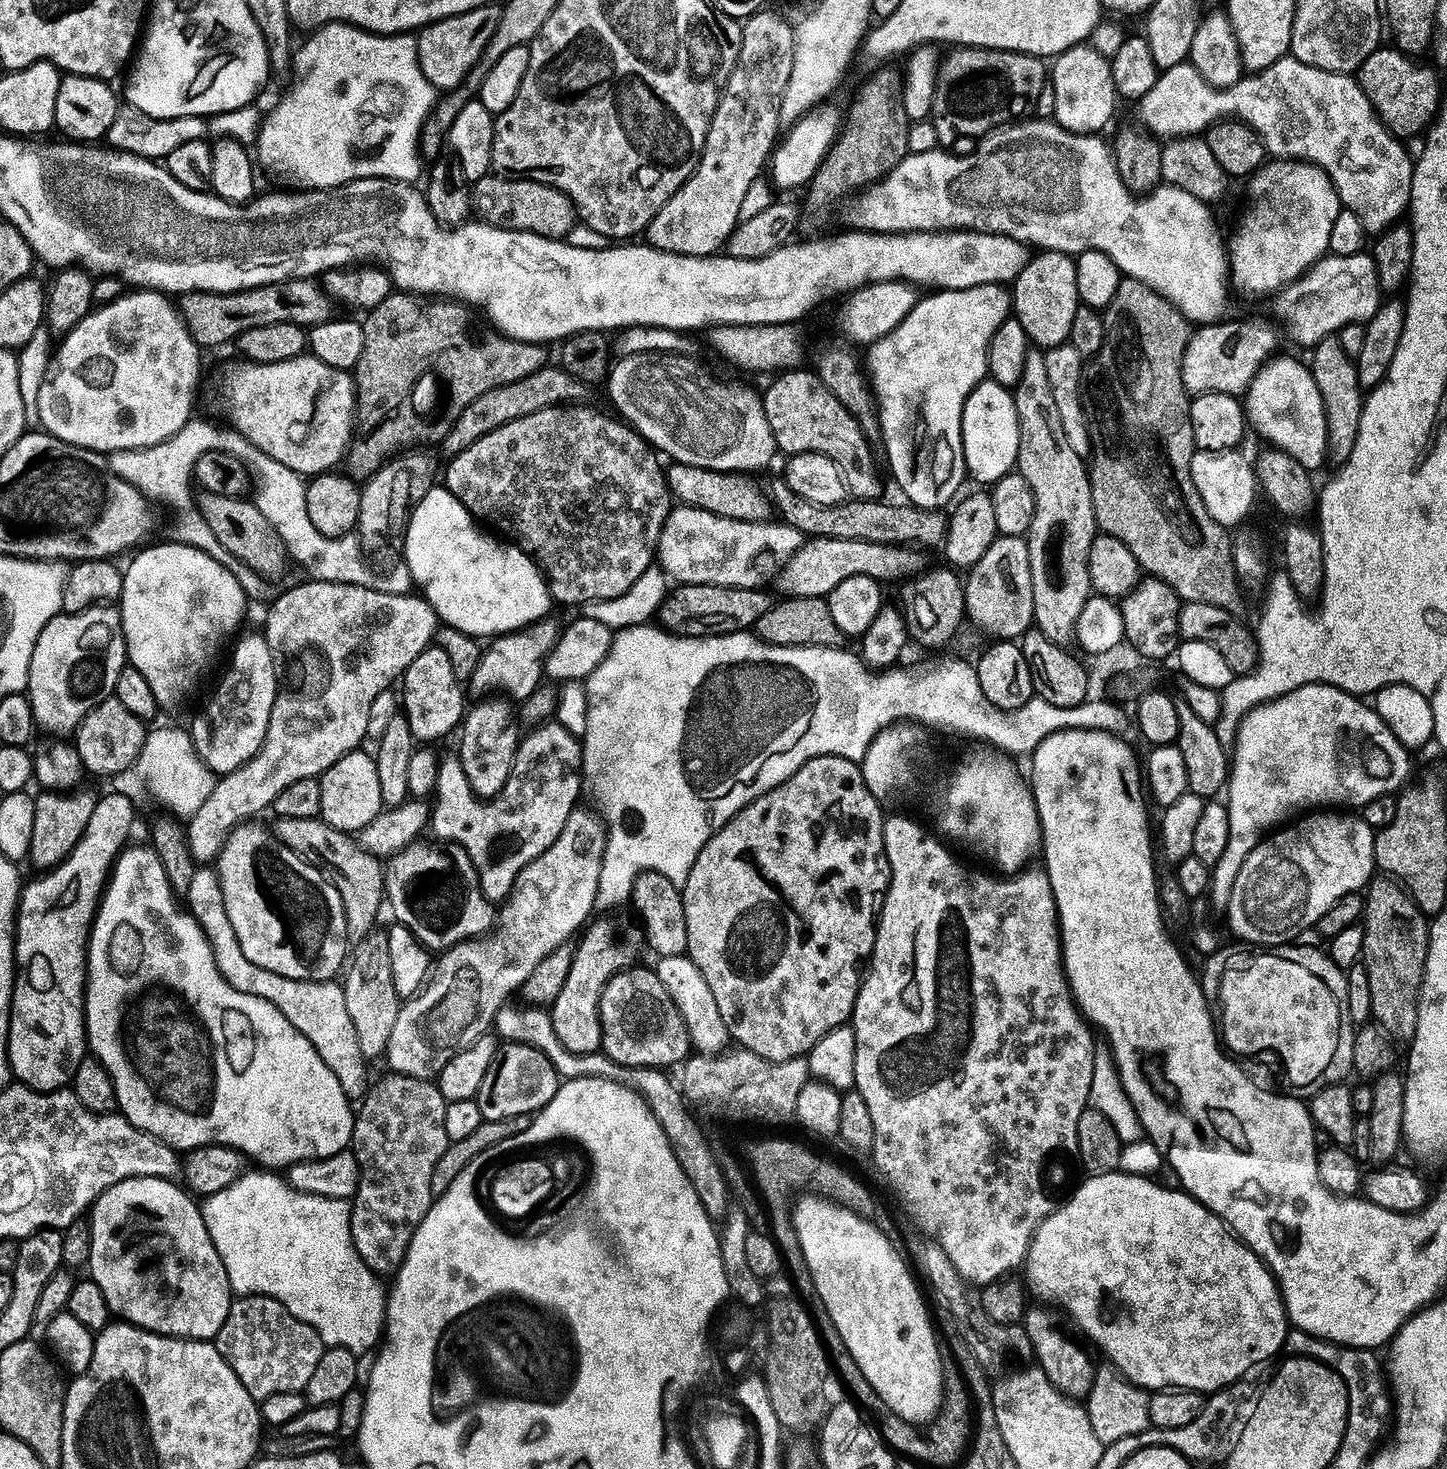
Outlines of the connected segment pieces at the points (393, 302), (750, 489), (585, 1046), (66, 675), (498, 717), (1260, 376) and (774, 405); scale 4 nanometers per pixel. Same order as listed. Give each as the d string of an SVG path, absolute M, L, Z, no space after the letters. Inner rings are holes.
M396 290L386 298L386 302L371 309L365 316L368 317L363 317L362 323L366 346L363 347L362 358L354 369L358 393L358 423L354 428L356 437L346 457L347 475L357 482L368 481L382 465L413 446L423 445L420 444L423 440L443 442L449 431L446 426L453 425L471 403L477 402L478 398L490 390L498 390L499 387L510 386L512 383L521 382L524 378L538 374L550 364L547 352L549 349L545 345L514 341L489 326L485 317L477 314L467 304L451 298L429 298ZM431 368L440 375L440 380L444 383L444 397L440 400L440 409L430 413L428 420L422 421L421 424L416 420L404 420L400 428L392 428L396 420L392 417L391 410L384 405L384 400L406 399L415 390L416 383Z
M678 462L671 465L666 472L669 492L685 507L704 509L718 517L732 521L750 521L767 523L774 514L774 507L769 495L749 477L742 474L722 473L714 470L694 467Z
M604 914L587 925L575 949L573 968L562 992L550 1007L553 1030L566 1052L575 1056L593 1056L601 1051L604 1039L600 1029L600 999L610 982L619 972L633 967L640 956L640 947L646 944L645 933L624 914Z
M101 606L82 614L53 618L42 630L30 662L26 695L34 710L37 729L49 732L52 738L71 737L95 708L117 695L116 687L128 667L128 643L119 607Z
M484 698L467 709L462 723L464 737L460 740L460 768L468 779L467 787L479 799L491 802L510 783L516 752L522 732L516 729L517 705L508 698Z
M1273 357L1259 371L1244 398L1245 417L1269 445L1291 455L1311 472L1328 460L1329 426L1325 403L1311 369L1292 358Z
M788 370L777 375L776 381L763 393L766 417L773 430L776 444L785 457L798 454L822 454L840 467L840 473L848 484L848 491L857 500L879 501L884 495L884 484L872 457L873 445L869 443L863 428L852 417L850 410L830 394L815 371Z

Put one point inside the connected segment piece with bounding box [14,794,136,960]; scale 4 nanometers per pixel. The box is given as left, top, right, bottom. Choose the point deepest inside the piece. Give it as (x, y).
(59, 920)

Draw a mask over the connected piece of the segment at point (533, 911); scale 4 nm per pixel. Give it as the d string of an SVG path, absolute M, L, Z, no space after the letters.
M578 806L575 808L573 812L570 814L570 818L568 818L568 822L566 822L566 826L563 827L562 834L559 835L558 842L554 844L551 848L549 848L546 853L542 854L542 856L538 857L532 864L528 865L526 869L521 872L518 876L515 883L512 885L510 892L512 892L510 898L507 900L504 906L501 905L497 915L497 922L492 930L491 934L485 935L482 939L473 939L467 940L467 942L461 942L448 950L442 952L434 962L434 976L436 972L436 995L435 999L437 1001L447 998L451 990L453 989L456 982L460 982L460 984L464 984L464 981L468 981L469 974L475 974L477 978L479 978L479 992L478 992L478 1000L482 1002L482 1008L480 1010L480 1014L478 1014L477 1019L473 1022L472 1025L465 1028L465 1031L457 1039L457 1045L459 1047L468 1047L471 1044L476 1044L477 1041L481 1039L485 1039L487 1037L487 1030L491 1031L493 1026L495 1025L496 1017L503 1009L505 1005L507 1005L511 998L510 996L514 993L519 993L521 988L526 983L528 978L530 978L530 974L533 974L536 967L540 965L544 959L556 949L567 945L572 939L570 939L573 935L573 938L587 925L587 922L591 919L593 912L596 907L597 900L597 892L598 886L600 882L600 874L601 868L603 864L603 858L605 856L607 844L608 844L608 831L606 829L606 823L602 820L602 818L593 810L586 810L583 806Z

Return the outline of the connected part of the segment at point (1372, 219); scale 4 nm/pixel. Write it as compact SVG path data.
M1285 58L1279 60L1274 66L1270 66L1267 70L1259 74L1248 74L1243 77L1233 88L1215 88L1208 84L1206 78L1198 72L1198 70L1190 63L1185 62L1174 66L1173 68L1161 71L1160 79L1157 80L1154 90L1150 90L1150 94L1146 94L1138 101L1140 108L1139 123L1143 125L1147 131L1161 141L1179 140L1181 136L1200 136L1207 133L1208 129L1214 124L1219 124L1221 120L1229 118L1241 120L1244 124L1249 124L1253 130L1264 139L1264 148L1268 152L1269 157L1278 160L1303 160L1305 164L1316 164L1328 173L1328 176L1334 182L1334 186L1340 195L1340 203L1345 209L1354 214L1358 214L1358 218L1362 222L1365 233L1369 237L1376 238L1381 234L1389 232L1396 224L1401 223L1405 219L1406 213L1412 207L1412 170L1414 167L1414 156L1407 152L1405 141L1399 136L1395 136L1389 128L1380 120L1379 114L1374 110L1374 106L1370 102L1370 98L1366 98L1366 94L1360 88L1359 79L1343 76L1340 70L1325 70L1323 67L1317 66L1315 63L1307 62L1303 64L1300 60L1292 60L1293 58Z

